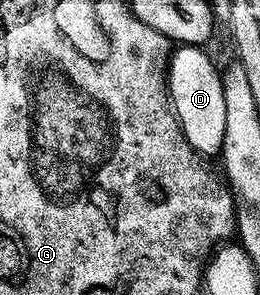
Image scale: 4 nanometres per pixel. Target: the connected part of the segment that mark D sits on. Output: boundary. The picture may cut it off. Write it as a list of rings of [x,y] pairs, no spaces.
[[[178,45],[172,51],[167,67],[169,100],[181,125],[183,136],[202,156],[220,155],[226,123],[222,71],[199,46]]]

